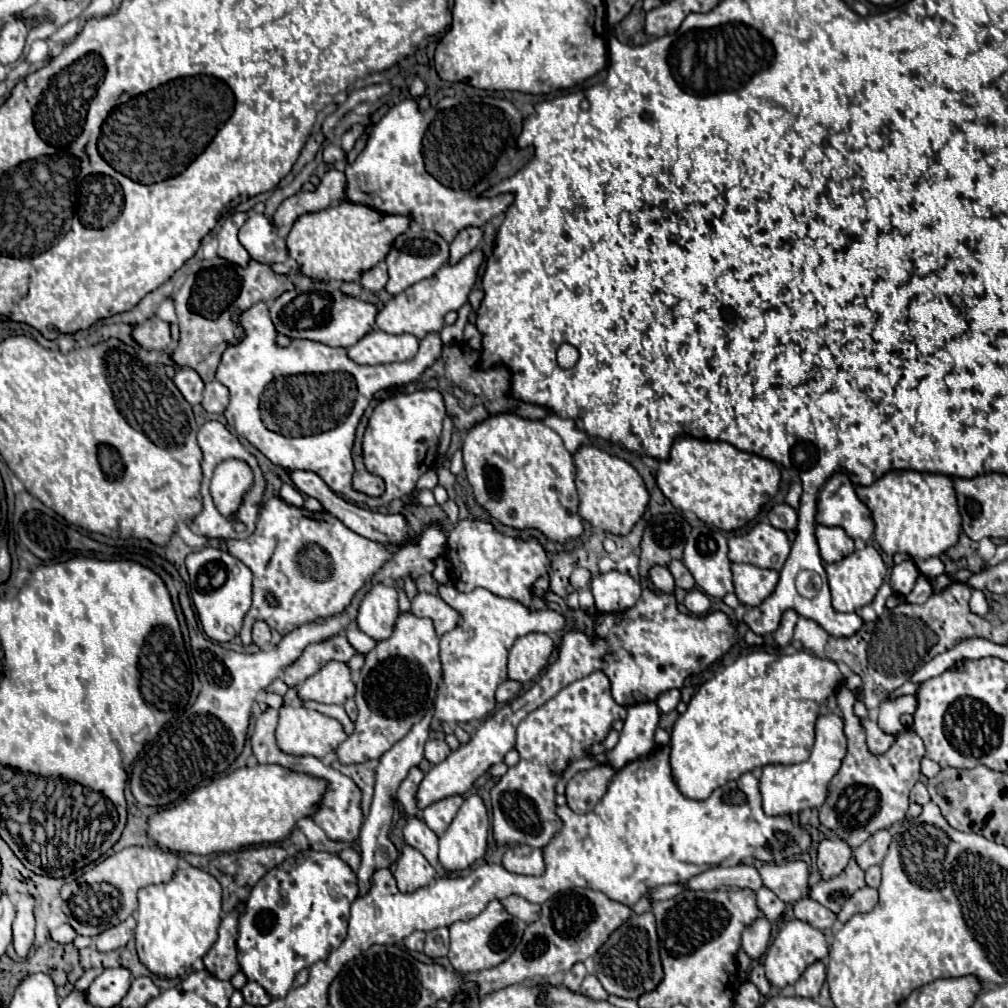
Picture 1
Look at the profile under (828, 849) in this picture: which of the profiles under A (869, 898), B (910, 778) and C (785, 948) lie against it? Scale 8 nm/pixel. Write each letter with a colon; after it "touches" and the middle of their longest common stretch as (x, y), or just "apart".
A: apart
B: touches (845, 842)
C: apart

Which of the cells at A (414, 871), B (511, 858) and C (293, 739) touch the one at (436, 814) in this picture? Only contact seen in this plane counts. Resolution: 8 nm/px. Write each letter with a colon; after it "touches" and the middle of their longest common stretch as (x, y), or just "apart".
A: apart
B: apart
C: apart

